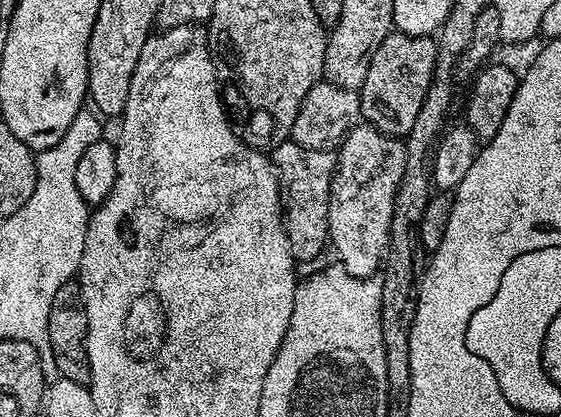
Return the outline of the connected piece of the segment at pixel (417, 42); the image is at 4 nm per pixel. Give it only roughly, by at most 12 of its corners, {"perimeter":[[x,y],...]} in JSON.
{"perimeter":[[391,33],[359,89],[361,118],[408,135],[437,44]]}

